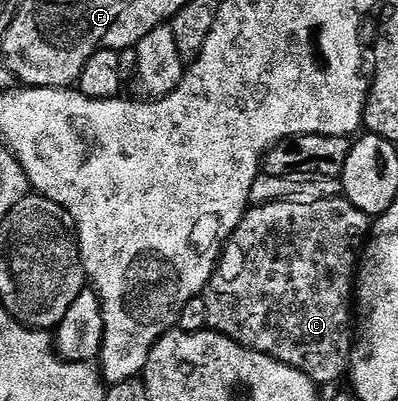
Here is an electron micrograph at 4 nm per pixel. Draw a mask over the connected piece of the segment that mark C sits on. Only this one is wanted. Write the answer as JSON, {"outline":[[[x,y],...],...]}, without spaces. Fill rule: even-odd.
{"outline":[[[312,199],[310,201],[284,201],[282,203],[261,203],[252,206],[237,225],[237,229],[227,240],[223,254],[219,256],[219,265],[213,277],[207,282],[207,290],[203,292],[207,310],[207,327],[229,337],[243,347],[253,349],[257,353],[265,353],[301,373],[305,373],[316,385],[335,383],[348,374],[351,366],[351,349],[353,346],[353,288],[357,282],[357,264],[361,259],[361,248],[369,235],[369,216],[357,209],[346,199]]]}

